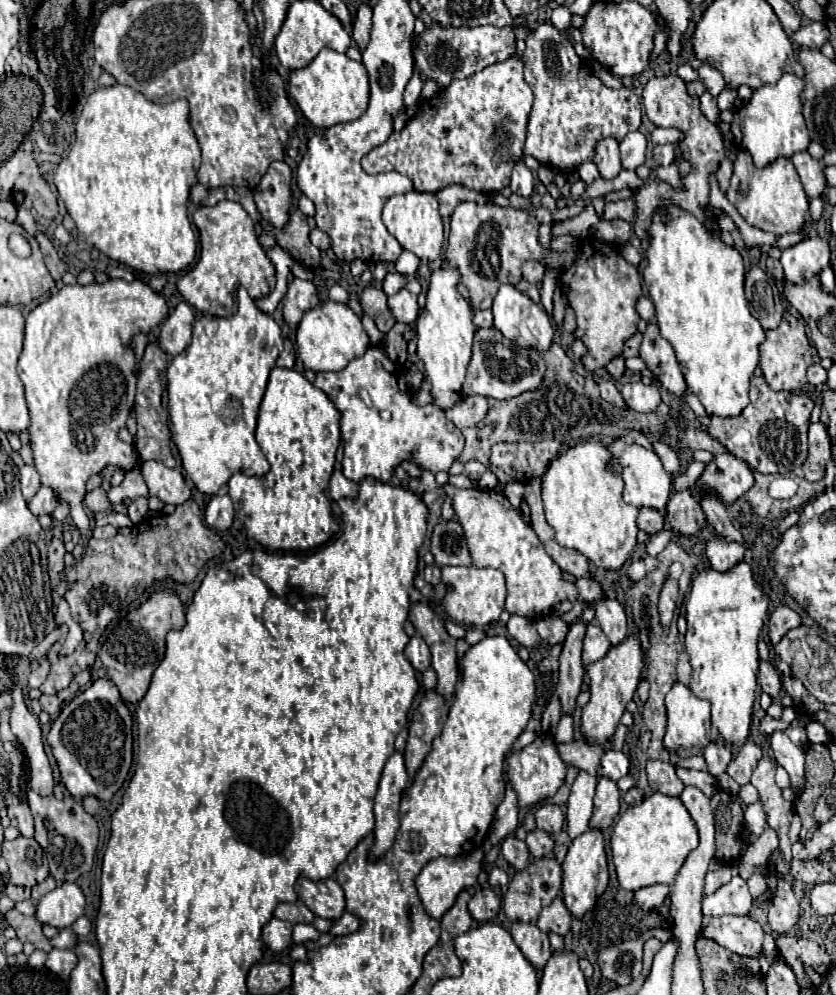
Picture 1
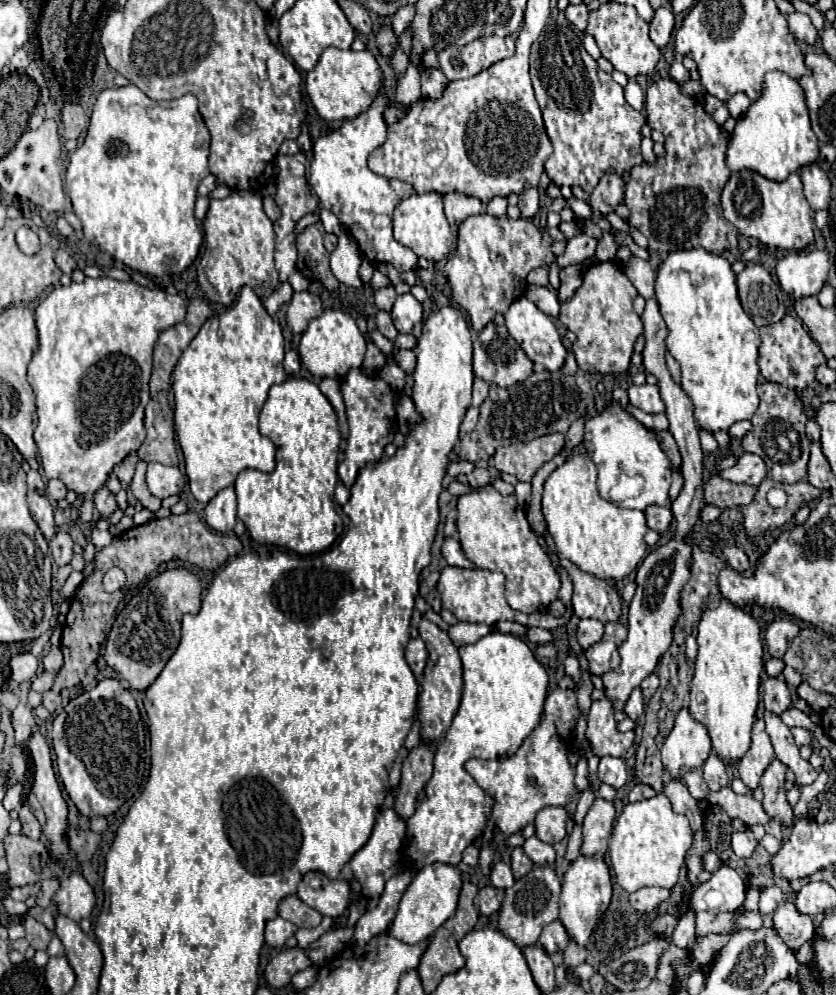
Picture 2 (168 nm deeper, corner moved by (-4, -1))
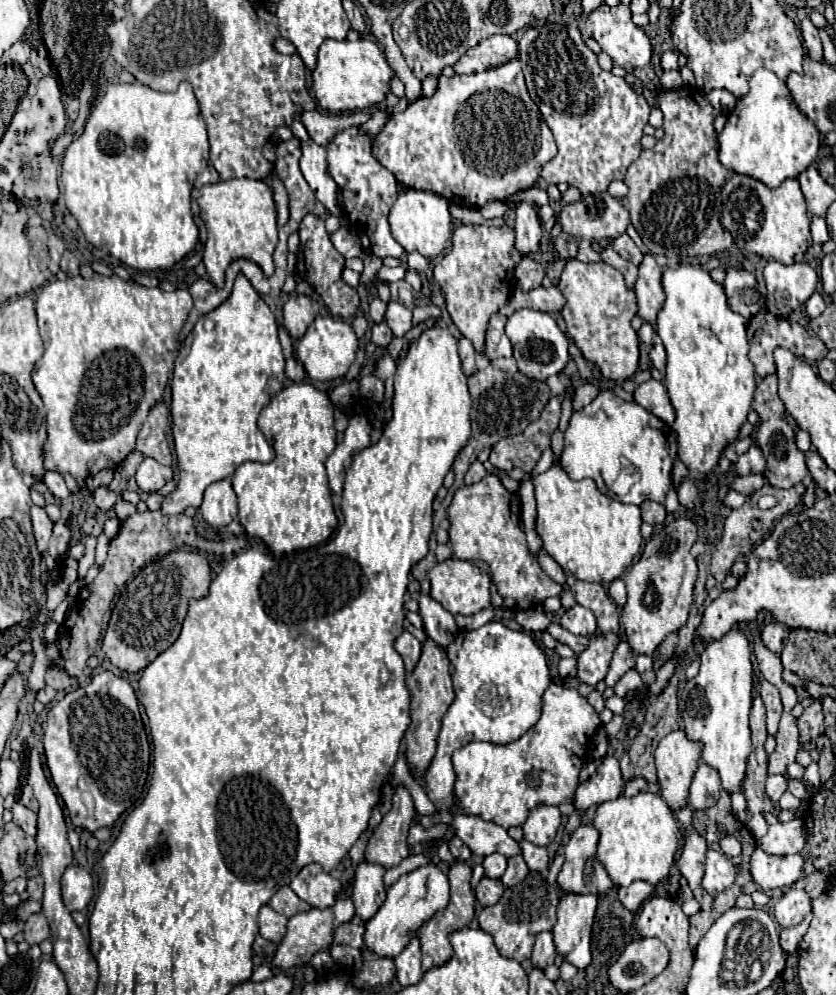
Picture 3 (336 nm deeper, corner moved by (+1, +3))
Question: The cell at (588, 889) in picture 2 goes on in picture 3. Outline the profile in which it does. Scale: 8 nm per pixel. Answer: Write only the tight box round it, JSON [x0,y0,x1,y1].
[551,892,599,970]

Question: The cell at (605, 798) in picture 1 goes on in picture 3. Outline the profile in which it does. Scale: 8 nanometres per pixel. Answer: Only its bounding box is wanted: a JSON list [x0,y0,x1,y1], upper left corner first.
[557,824,613,896]

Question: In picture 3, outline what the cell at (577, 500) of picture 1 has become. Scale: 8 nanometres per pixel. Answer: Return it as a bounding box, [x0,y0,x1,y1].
[535,464,641,584]

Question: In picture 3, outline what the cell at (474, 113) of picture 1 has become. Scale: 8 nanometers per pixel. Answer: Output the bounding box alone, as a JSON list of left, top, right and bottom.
[371,58,557,208]

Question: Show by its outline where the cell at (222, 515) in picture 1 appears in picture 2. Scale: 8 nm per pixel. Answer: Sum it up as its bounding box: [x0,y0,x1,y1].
[204,486,236,532]

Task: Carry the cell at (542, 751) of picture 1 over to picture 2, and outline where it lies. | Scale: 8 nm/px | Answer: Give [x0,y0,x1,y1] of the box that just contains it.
[464,688,582,836]

